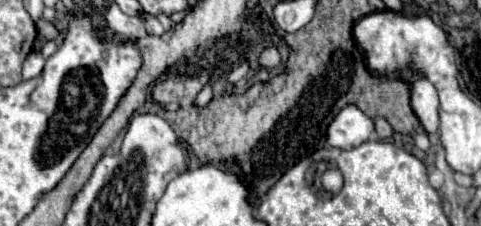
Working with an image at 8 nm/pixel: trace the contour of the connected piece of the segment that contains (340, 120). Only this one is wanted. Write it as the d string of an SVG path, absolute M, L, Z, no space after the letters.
M346 105L328 125L326 141L338 149L354 149L368 141L374 133L374 121L356 105Z

